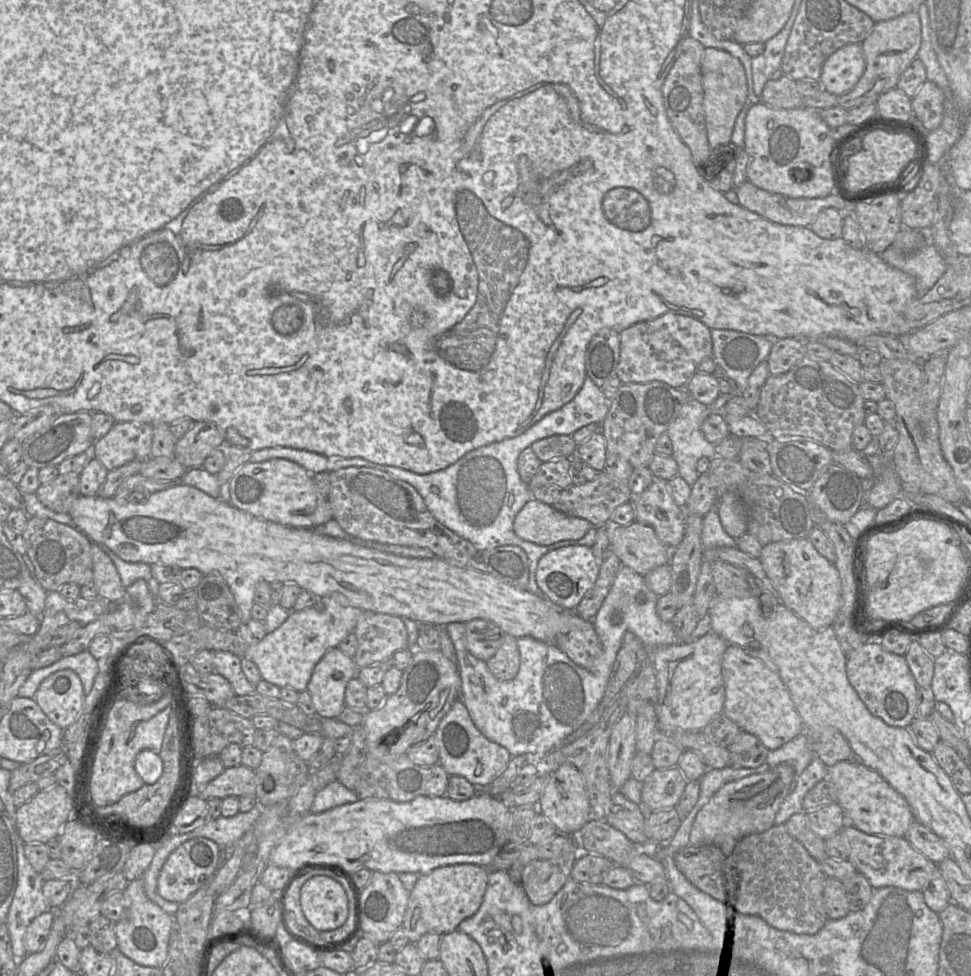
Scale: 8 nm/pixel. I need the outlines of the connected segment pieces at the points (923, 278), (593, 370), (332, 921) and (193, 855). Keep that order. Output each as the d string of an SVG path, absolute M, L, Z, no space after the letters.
M927 243L913 253L887 248L879 256L889 266L914 278L917 297L924 295L944 274L948 266L945 258L932 243Z
M603 329L589 342L585 355L586 374L602 390L616 373L620 356L620 335Z
M315 876L304 883L300 903L305 918L318 931L337 929L348 918L345 889L326 876Z
M200 837L178 846L166 859L157 880L158 894L170 901L183 903L207 885L218 870L221 847L214 841Z

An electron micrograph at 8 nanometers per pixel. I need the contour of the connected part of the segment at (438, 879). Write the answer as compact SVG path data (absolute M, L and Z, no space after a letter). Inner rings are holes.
M456 864L420 875L410 892L401 927L409 942L417 943L426 933L444 935L457 930L464 919L479 909L487 888L489 872L489 868L474 864Z

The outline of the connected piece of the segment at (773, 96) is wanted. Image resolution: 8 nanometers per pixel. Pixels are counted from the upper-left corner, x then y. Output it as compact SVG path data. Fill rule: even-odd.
M783 75L778 80L768 80L764 86L761 101L775 109L804 107L804 97L797 89L796 81Z

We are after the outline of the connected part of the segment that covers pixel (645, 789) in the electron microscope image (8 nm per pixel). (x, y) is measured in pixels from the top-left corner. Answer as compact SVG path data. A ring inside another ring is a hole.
M679 767L655 769L642 782L642 804L649 812L674 808L687 783Z

